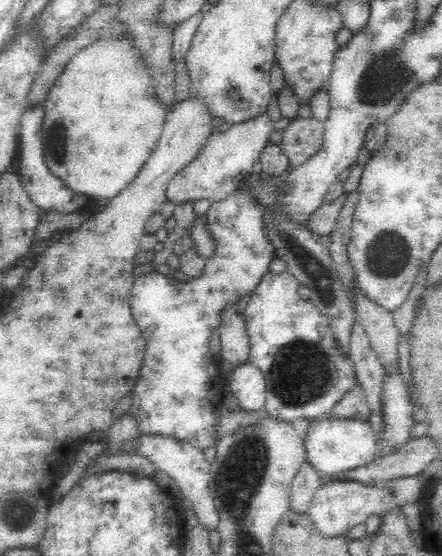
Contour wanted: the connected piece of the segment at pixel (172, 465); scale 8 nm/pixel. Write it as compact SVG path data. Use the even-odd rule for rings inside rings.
M142 435L140 450L142 450L140 454L154 462L158 470L166 472L177 482L181 495L187 502L186 507L193 511L199 524L208 531L217 531L220 514L210 491L210 463L205 459L203 451L193 449L188 443L174 438L145 437L145 435Z

